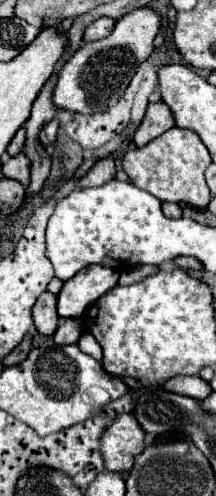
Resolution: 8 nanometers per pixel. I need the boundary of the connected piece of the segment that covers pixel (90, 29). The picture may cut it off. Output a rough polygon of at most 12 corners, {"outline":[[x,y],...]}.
{"outline":[[108,17],[90,23],[84,31],[84,41],[108,37],[114,19]]}

